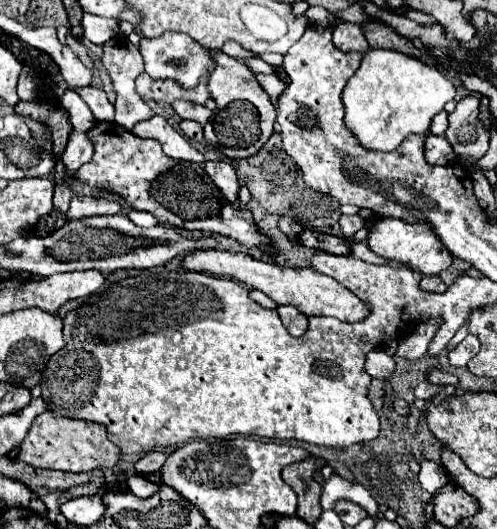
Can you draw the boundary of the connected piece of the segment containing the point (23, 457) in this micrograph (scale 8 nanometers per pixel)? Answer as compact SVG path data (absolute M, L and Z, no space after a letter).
M45 411L33 421L29 433L25 435L19 447L17 459L29 463L35 469L81 473L97 469L113 469L121 459L121 451L107 439L107 431L99 423L85 419L65 419L53 415L53 411Z

